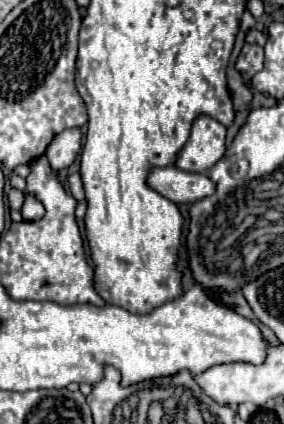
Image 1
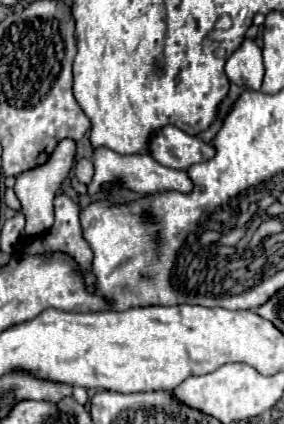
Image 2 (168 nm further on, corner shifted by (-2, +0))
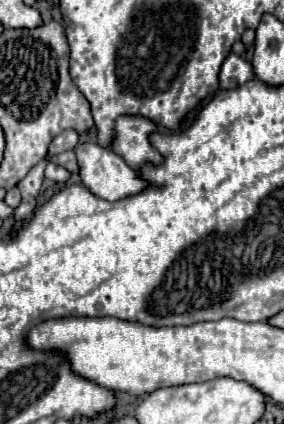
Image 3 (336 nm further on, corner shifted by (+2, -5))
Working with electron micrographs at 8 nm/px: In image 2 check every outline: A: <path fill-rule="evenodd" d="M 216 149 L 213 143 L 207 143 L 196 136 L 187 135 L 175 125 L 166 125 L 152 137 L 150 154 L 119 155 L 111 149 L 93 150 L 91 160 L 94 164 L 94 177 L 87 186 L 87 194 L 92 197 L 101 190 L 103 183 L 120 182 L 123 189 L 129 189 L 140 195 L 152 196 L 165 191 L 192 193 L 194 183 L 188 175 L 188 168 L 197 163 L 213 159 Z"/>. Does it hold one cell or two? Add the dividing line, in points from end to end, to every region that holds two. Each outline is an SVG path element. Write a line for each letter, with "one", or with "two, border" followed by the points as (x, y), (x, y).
A: two, border (148, 154), (165, 166), (186, 170)

